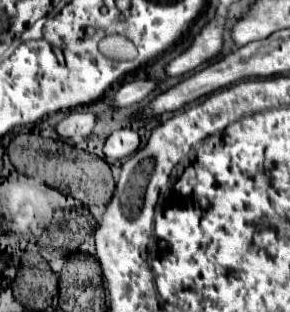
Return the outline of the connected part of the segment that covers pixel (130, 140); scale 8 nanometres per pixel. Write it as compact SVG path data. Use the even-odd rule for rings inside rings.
M118 129L114 131L106 143L104 143L104 155L108 159L124 159L128 155L132 155L136 149L140 147L140 137L136 131L132 129Z

